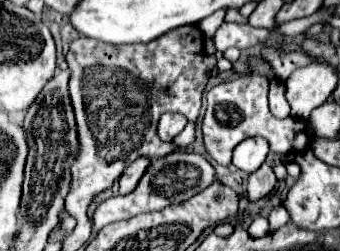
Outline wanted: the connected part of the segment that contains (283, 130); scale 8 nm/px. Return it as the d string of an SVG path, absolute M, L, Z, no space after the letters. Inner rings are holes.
M245 75L239 79L219 83L207 93L207 113L203 119L203 139L205 139L207 153L219 165L231 165L233 149L243 139L255 137L255 135L265 137L271 145L271 151L275 151L279 155L293 149L297 121L293 117L277 119L271 115L269 105L267 105L267 89L269 89L269 81L265 77Z

